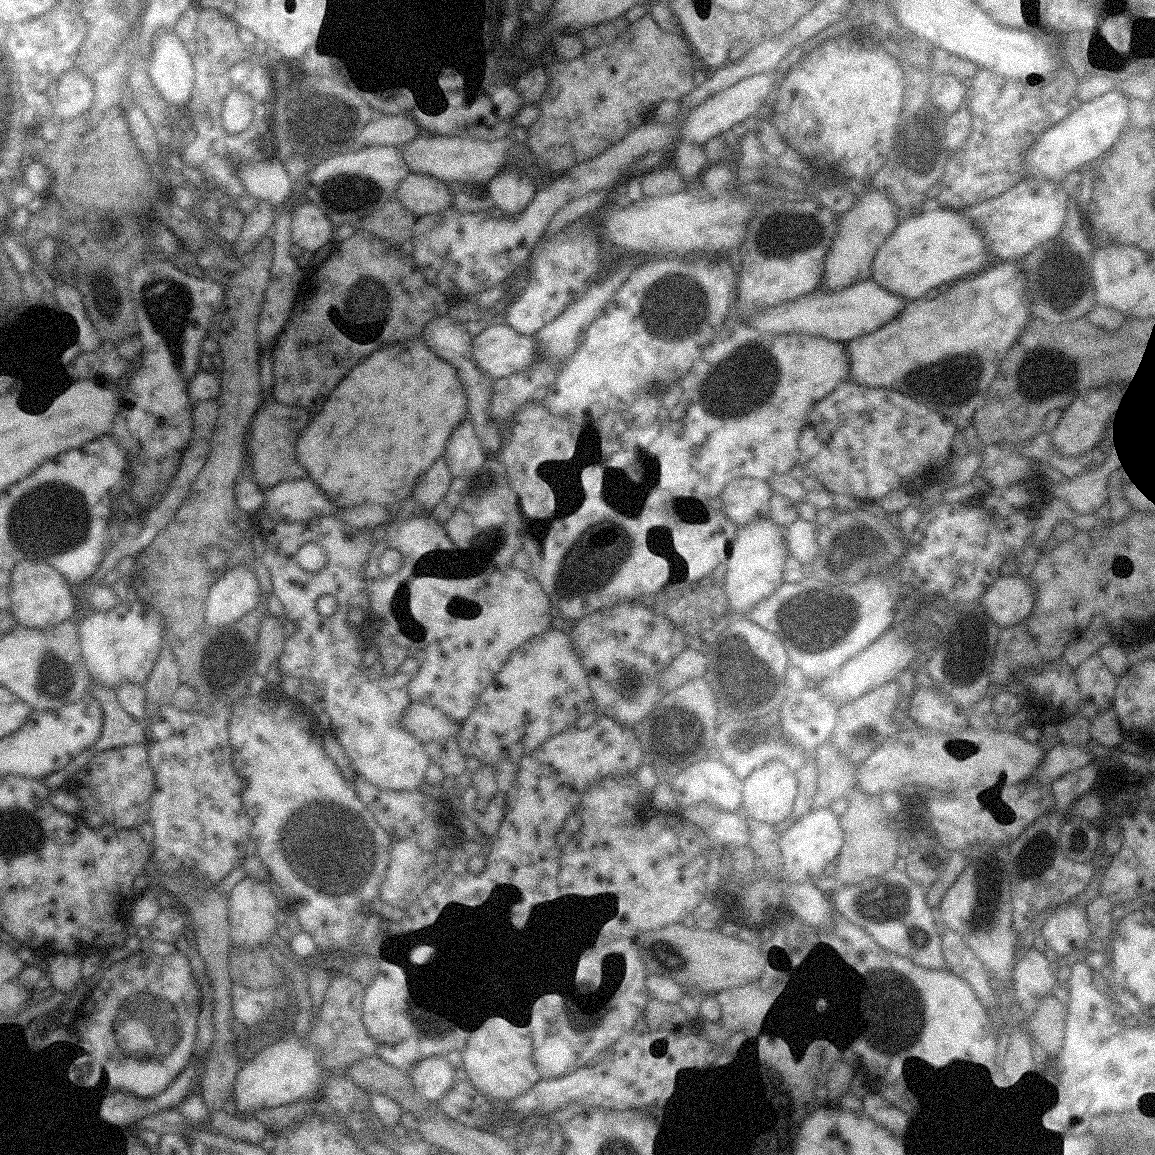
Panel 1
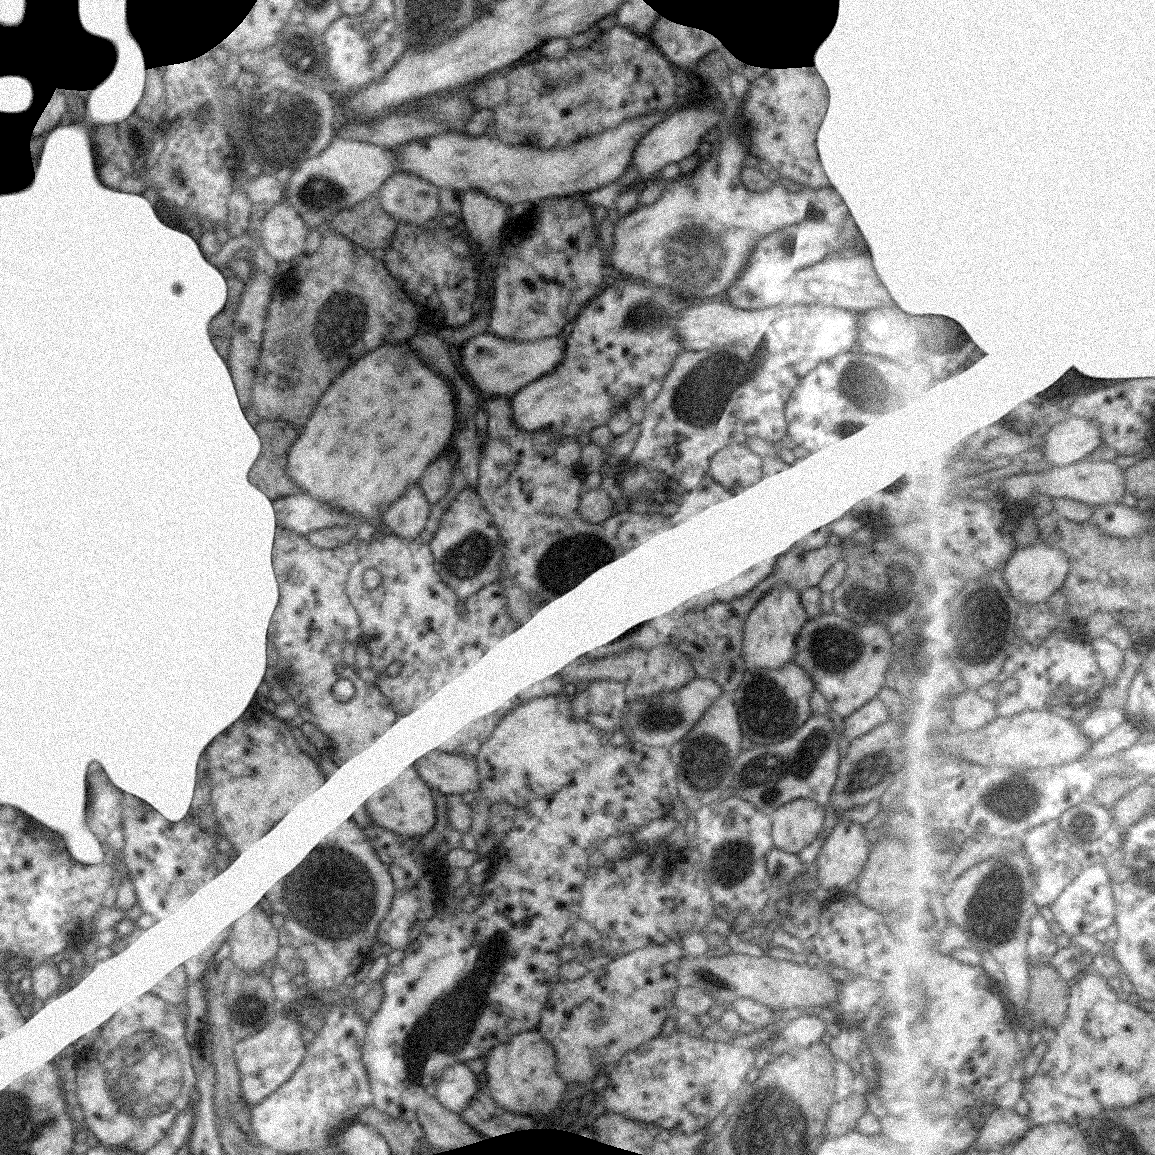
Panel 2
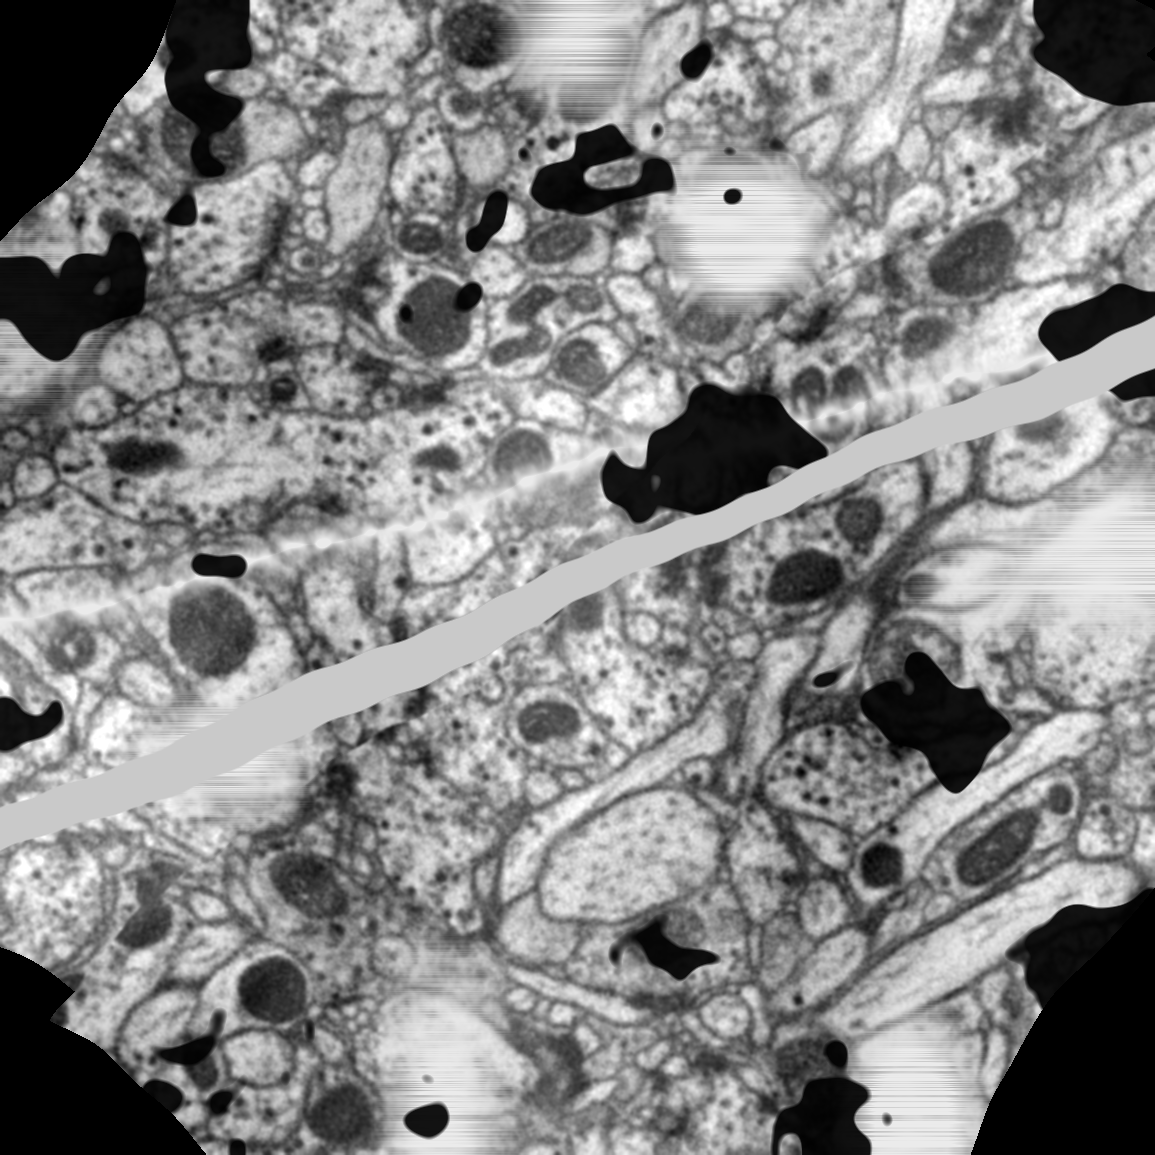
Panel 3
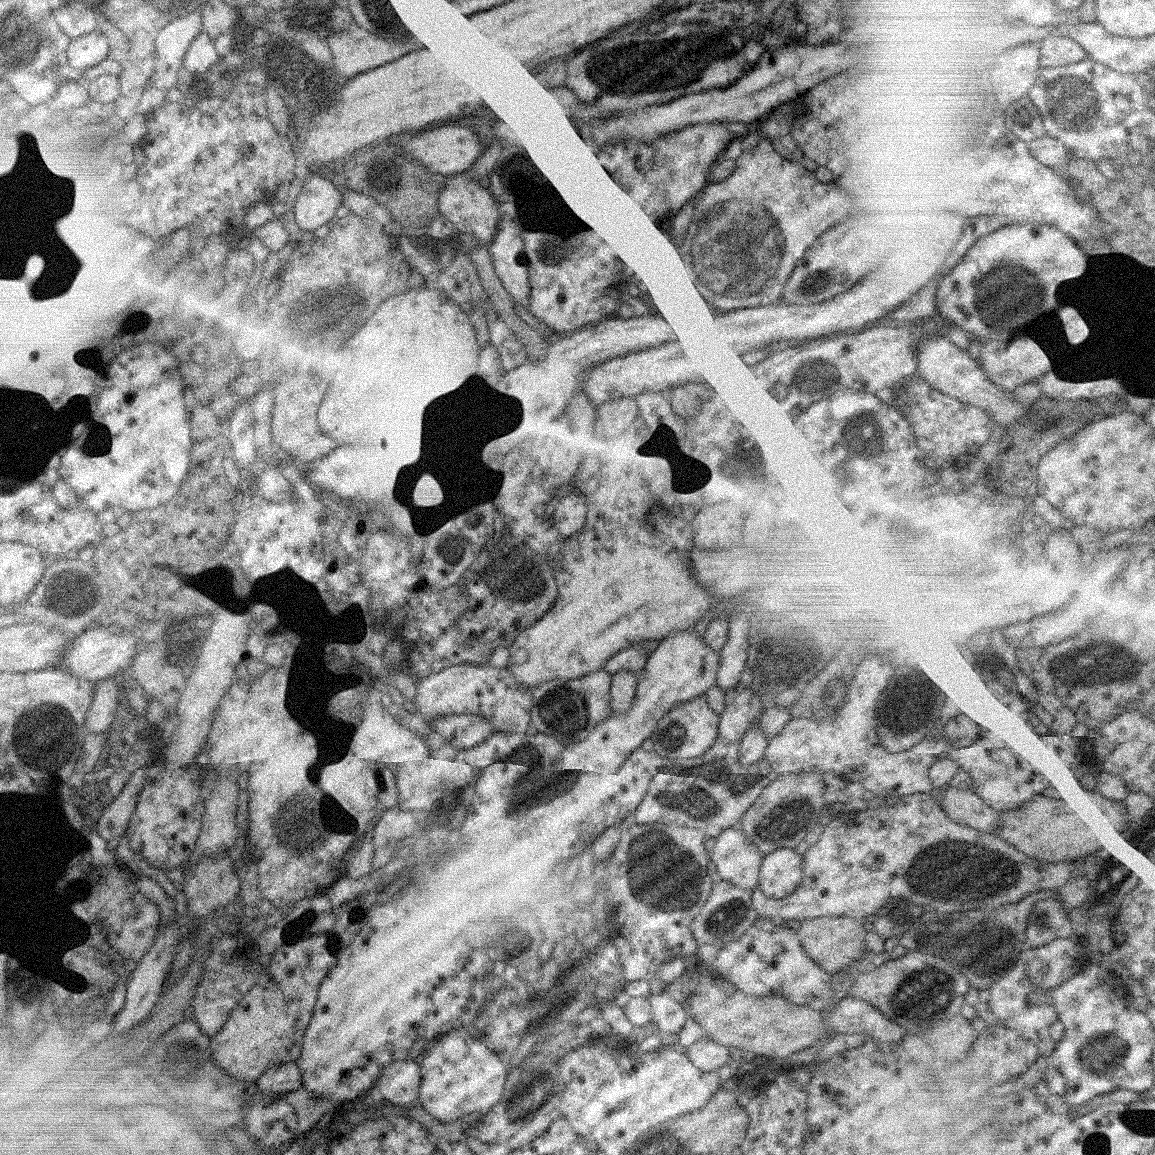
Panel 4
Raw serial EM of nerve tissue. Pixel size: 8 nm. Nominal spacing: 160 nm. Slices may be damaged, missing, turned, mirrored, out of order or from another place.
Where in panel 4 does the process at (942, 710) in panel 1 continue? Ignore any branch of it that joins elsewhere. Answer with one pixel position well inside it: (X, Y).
(961, 804)

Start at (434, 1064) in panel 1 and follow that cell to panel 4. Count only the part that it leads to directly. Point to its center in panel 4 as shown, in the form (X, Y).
(398, 1086)

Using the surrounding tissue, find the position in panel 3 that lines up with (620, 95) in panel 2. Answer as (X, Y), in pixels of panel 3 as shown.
(1018, 800)

